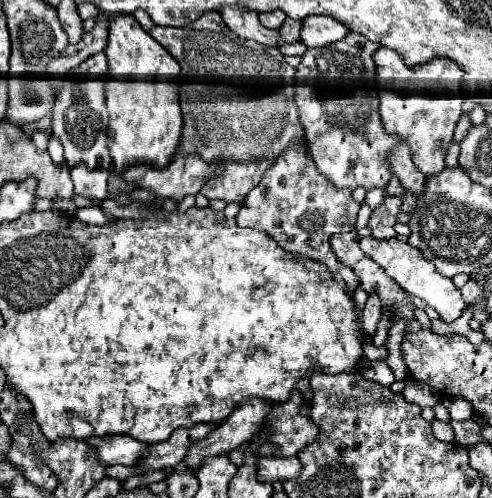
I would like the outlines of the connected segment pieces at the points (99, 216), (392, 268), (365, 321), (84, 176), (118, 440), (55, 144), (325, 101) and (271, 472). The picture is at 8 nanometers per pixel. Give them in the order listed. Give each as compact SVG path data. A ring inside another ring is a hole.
M87 206L78 209L75 217L81 220L83 223L103 226L115 222L114 219L109 219L105 216L102 208L100 206Z
M373 236L361 238L359 246L361 246L361 250L365 250L365 254L369 254L369 258L373 258L393 280L397 280L399 286L401 286L405 292L409 292L409 294L413 294L413 296L417 296L417 298L421 298L421 300L425 300L431 308L435 308L435 310L439 312L439 316L443 318L443 322L453 322L455 318L461 316L461 312L463 312L463 308L465 308L467 304L463 302L459 290L455 288L455 284L451 282L451 278L445 278L443 274L437 274L433 262L429 262L429 260L421 254L421 250L417 250L417 248L413 248L411 244L401 242L401 240L397 240L397 238L393 238L393 240L377 240L377 238L373 238Z
M369 298L363 312L361 312L361 330L363 334L369 338L375 334L377 330L377 322L381 320L381 304L377 302L377 298Z
M83 164L71 168L71 180L75 184L75 194L93 198L97 202L107 198L107 178L109 176L111 176L111 168L89 170Z
M125 434L87 438L87 444L97 448L99 460L105 466L113 466L113 464L127 464L127 466L131 466L131 464L139 462L149 450L149 444L139 442L135 438L129 438Z
M50 138L47 152L55 164L61 164L65 162L63 146L56 138Z
M295 86L295 104L299 108L299 118L301 118L301 124L305 128L305 142L307 142L307 148L309 148L309 154L313 156L317 168L321 170L321 174L325 174L335 188L357 188L357 186L363 186L365 190L373 190L373 188L385 188L389 184L389 180L393 178L393 170L389 166L389 152L401 142L401 138L397 134L387 134L387 130L383 128L383 122L381 122L381 116L379 116L379 96L375 90L365 90L365 94L353 94L353 96L335 96L335 98L319 98L315 88L313 86Z
M261 458L261 466L257 470L259 482L285 482L293 480L301 474L301 462L293 458Z

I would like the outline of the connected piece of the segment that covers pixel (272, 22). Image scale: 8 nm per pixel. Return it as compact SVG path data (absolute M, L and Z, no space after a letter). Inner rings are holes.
M273 10L273 12L263 12L263 14L259 14L259 18L261 18L263 26L279 30L279 26L283 24L283 20L285 20L287 16L285 16L285 12L281 12L281 10Z

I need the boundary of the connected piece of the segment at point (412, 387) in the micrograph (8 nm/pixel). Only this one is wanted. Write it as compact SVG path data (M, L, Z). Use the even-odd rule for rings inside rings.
M407 380L405 390L403 390L403 398L407 402L417 404L417 406L435 406L439 402L439 396L433 394L429 386L425 386L421 382L413 382L413 380Z

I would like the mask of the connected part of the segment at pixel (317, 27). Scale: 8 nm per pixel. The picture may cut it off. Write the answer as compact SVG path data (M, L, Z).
M307 16L301 28L301 42L313 48L313 46L329 44L329 42L339 42L347 34L349 30L341 22L329 16Z

